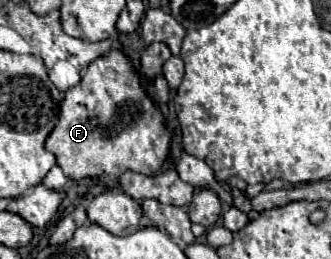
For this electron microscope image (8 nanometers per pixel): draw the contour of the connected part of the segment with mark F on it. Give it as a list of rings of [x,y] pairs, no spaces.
[[[110,50],[106,56],[94,60],[84,72],[80,84],[70,88],[60,104],[60,120],[56,128],[46,138],[46,150],[58,160],[58,166],[70,180],[96,178],[102,174],[122,176],[122,172],[132,170],[146,176],[156,174],[168,152],[170,152],[172,132],[164,124],[160,108],[144,94],[138,72],[132,68],[130,60],[120,50]]]

